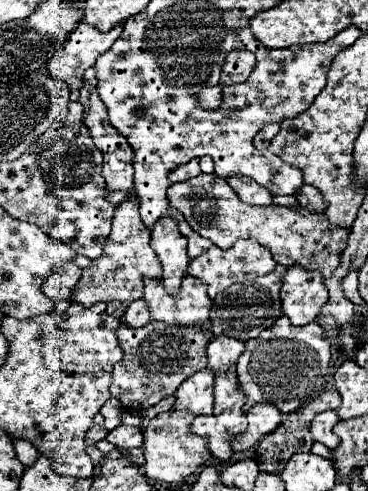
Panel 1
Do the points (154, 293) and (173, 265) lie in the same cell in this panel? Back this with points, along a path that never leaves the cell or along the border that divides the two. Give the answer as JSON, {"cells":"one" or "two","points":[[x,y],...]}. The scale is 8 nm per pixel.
{"cells":"two","points":[[160,278],[161,283],[163,283],[164,288],[167,290],[167,293],[174,295],[180,291],[183,277],[186,275],[187,272]]}

